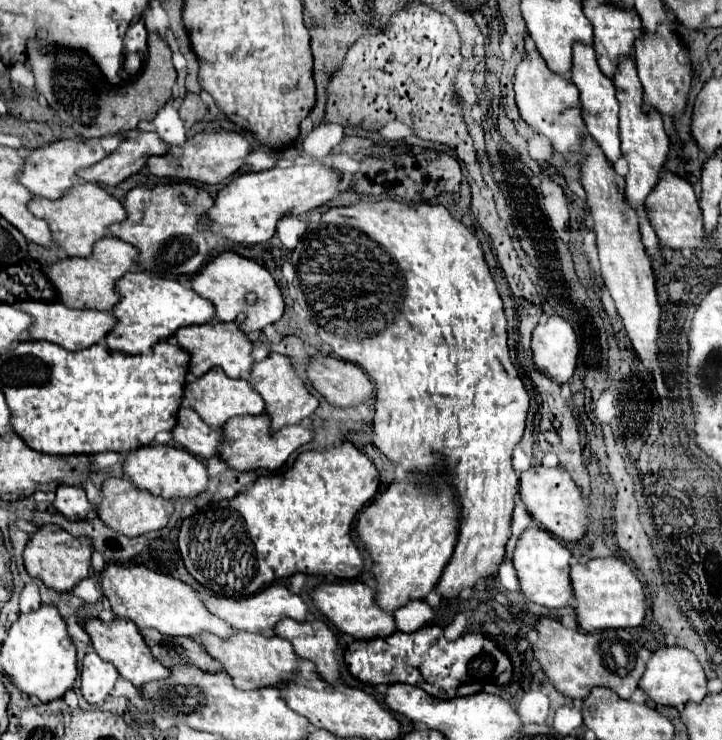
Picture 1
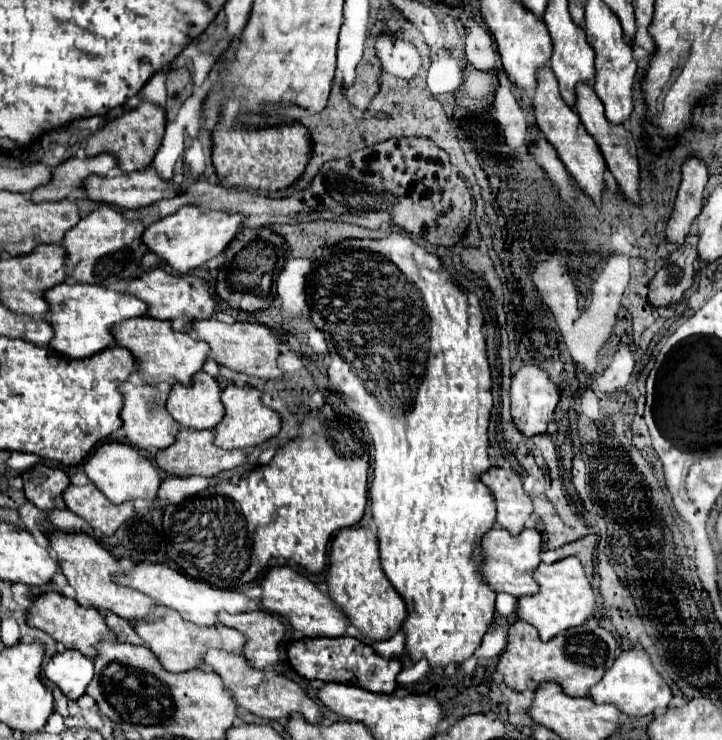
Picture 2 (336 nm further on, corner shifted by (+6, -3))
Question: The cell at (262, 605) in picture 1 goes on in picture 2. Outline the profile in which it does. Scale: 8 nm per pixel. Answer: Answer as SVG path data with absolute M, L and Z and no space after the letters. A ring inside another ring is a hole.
M137 562L135 570L127 572L123 578L117 578L117 582L151 596L155 602L159 602L167 608L177 610L185 620L189 620L197 626L219 626L221 620L217 618L217 614L221 610L231 612L231 614L239 614L239 612L249 612L249 604L251 604L251 598L247 598L245 594L241 594L237 590L221 590L221 588L215 588L207 582L187 578L179 570L169 568L165 564Z

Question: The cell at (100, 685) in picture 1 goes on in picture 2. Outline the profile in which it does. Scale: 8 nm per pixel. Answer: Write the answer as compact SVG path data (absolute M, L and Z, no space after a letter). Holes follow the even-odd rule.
M65 650L47 662L45 676L55 682L69 700L79 700L93 678L93 660L79 650Z

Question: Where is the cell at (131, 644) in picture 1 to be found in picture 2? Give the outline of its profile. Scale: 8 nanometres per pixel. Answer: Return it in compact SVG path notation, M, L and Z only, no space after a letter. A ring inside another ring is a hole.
M47 592L41 598L37 598L29 610L27 616L29 626L33 628L41 628L43 632L51 634L57 642L61 642L65 648L75 648L81 650L83 654L87 654L87 658L95 658L97 656L97 642L109 640L109 642L117 642L115 632L107 626L103 614L99 610L93 608L83 608L77 604L77 600L67 598L63 594L57 592Z

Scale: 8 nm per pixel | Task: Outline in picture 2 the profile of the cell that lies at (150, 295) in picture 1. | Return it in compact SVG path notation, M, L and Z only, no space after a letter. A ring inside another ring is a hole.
M63 282L59 286L53 286L49 294L45 294L45 298L51 306L49 322L53 324L53 330L55 330L55 338L51 340L49 346L55 352L61 352L69 358L89 358L97 352L103 352L115 342L113 326L129 318L147 316L147 310L149 310L149 306L143 300L131 294L115 292L105 286L81 284L81 282L73 282L73 284Z

